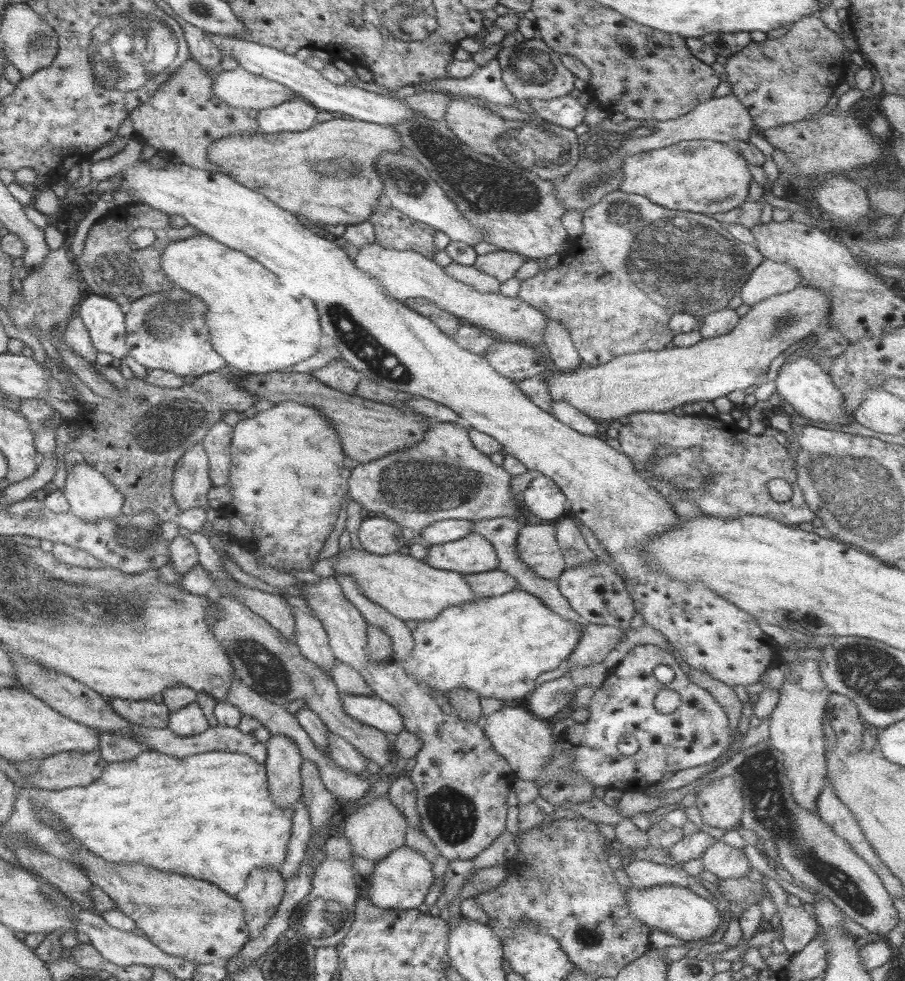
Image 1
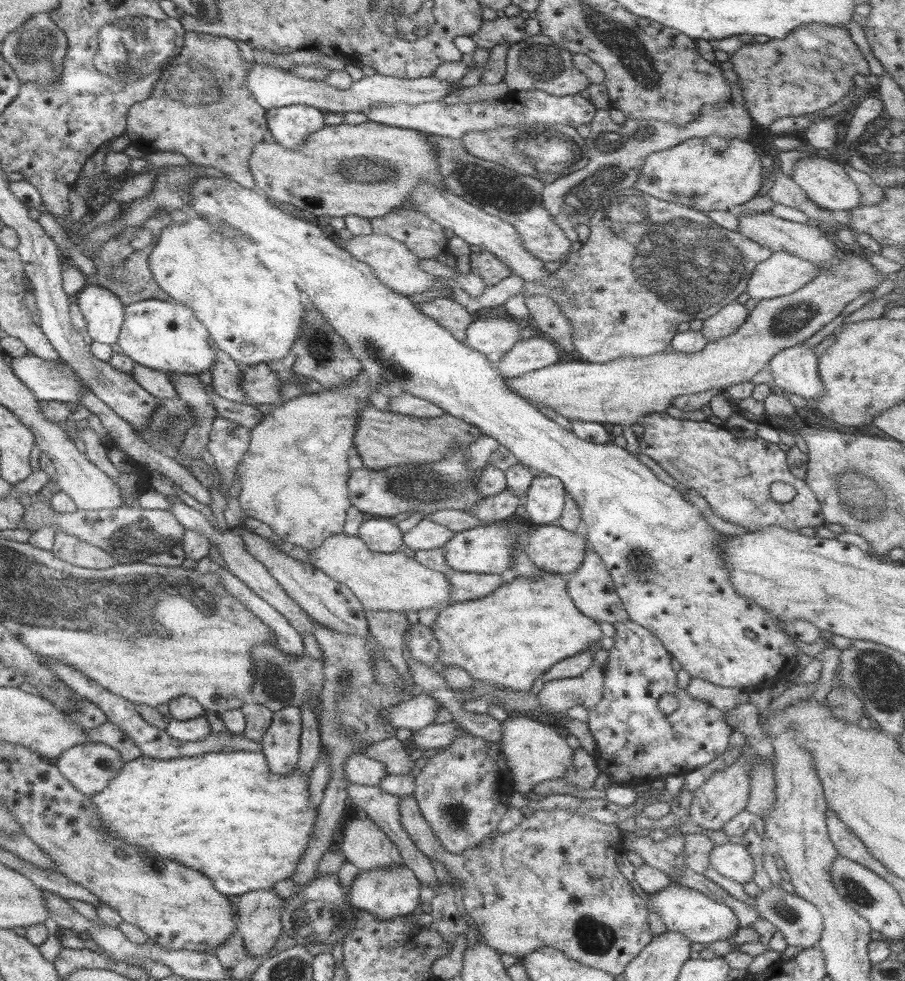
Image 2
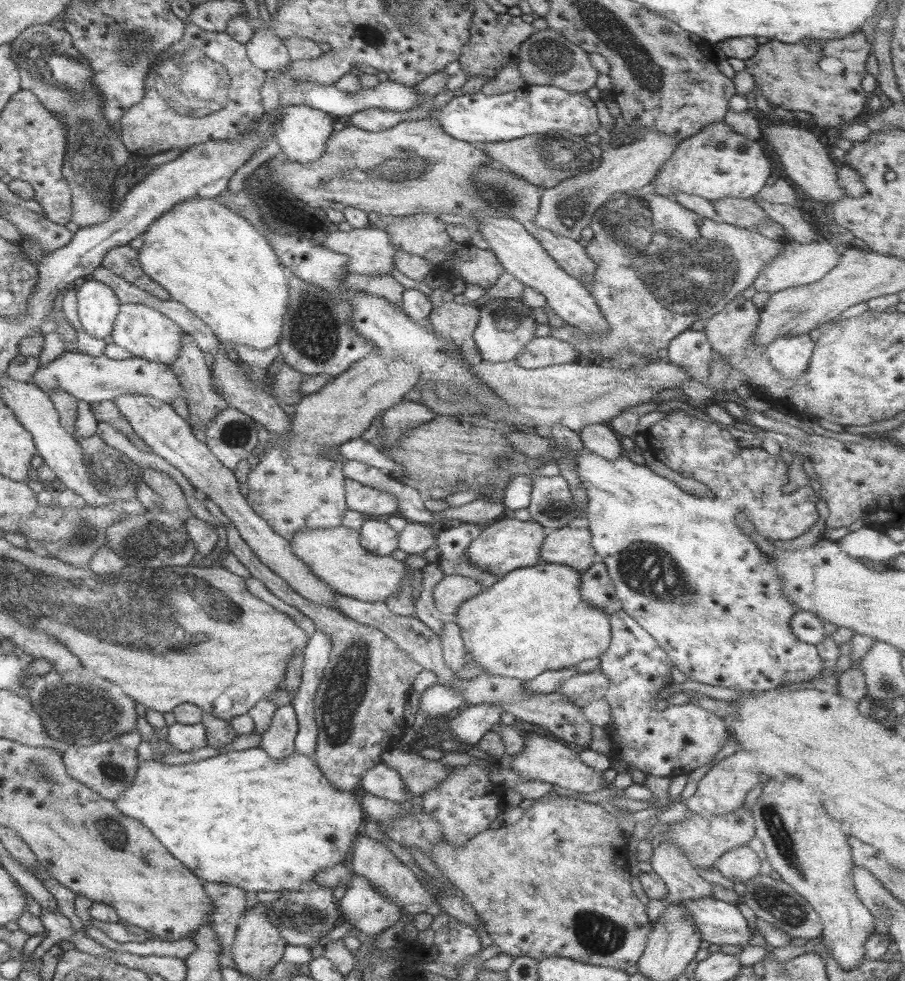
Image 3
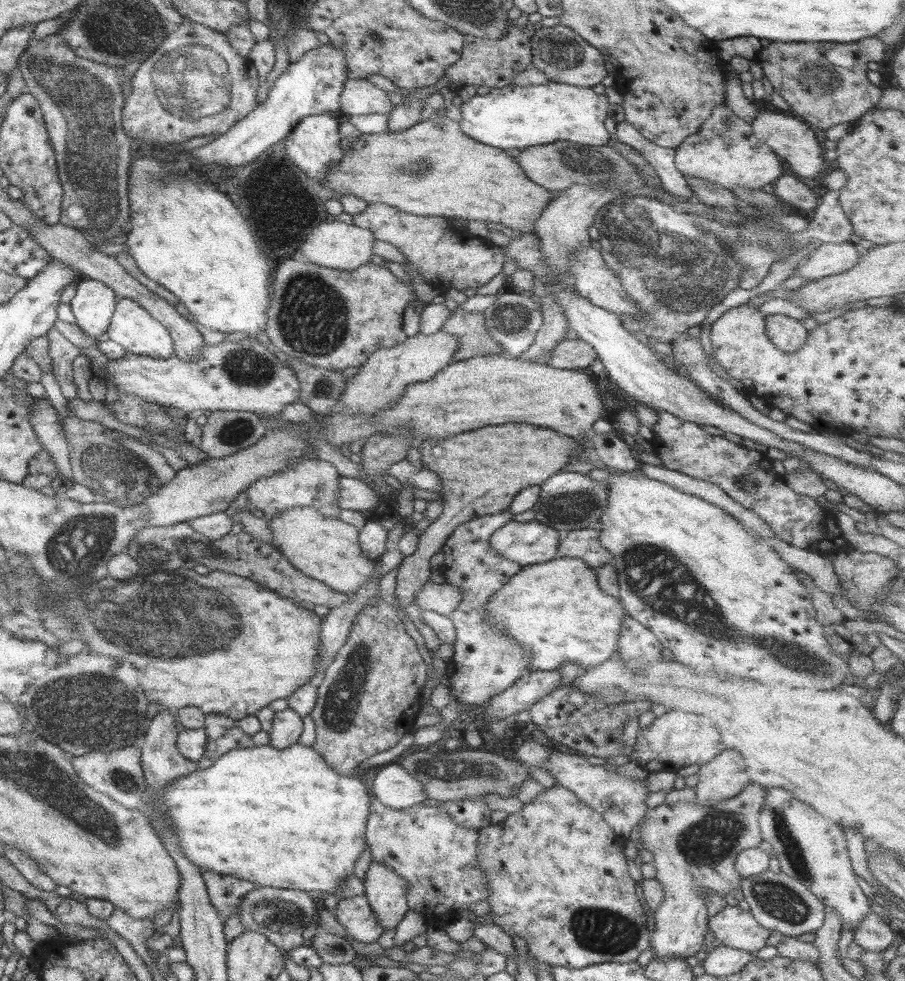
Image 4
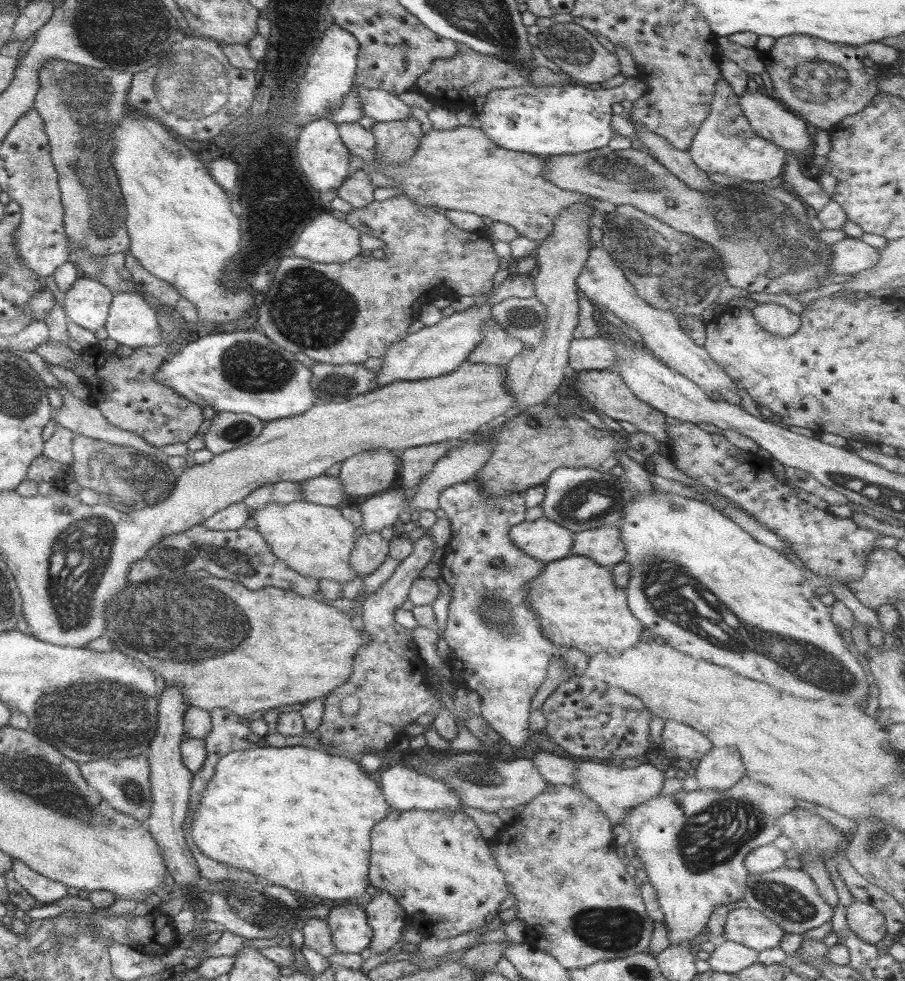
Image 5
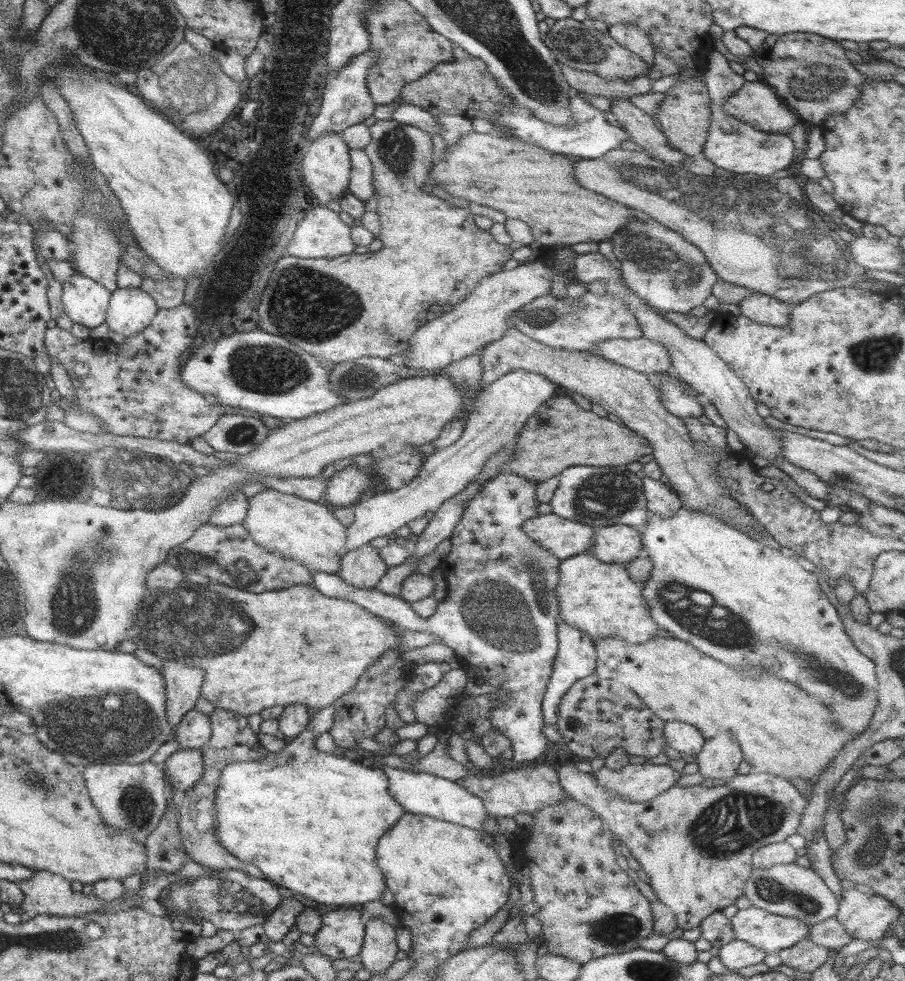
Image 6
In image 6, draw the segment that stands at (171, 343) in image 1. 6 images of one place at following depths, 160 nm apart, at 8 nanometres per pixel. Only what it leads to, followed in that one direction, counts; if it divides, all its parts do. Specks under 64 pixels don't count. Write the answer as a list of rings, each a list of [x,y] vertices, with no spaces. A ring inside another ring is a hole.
[[[140,287],[117,288],[111,293],[105,322],[110,329],[126,338],[142,332],[158,309],[155,300]]]

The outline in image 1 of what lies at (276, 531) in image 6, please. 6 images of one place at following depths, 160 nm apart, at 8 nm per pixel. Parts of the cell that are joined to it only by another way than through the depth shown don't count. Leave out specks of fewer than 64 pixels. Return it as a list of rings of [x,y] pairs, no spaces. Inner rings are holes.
[[[350,547],[335,554],[334,570],[336,574],[349,574],[362,589],[366,599],[380,605],[400,620],[432,620],[444,608],[462,606],[468,602],[476,602],[478,597],[471,586],[468,586],[463,573],[443,571],[432,568],[424,561],[401,553],[377,555],[364,549]]]

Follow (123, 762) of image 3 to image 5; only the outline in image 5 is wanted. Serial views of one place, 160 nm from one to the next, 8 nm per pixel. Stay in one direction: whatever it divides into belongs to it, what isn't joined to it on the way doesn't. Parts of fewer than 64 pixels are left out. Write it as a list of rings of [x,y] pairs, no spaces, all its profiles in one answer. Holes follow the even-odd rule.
[[[139,754],[132,758],[98,759],[79,764],[84,780],[115,810],[130,815],[146,824],[151,813],[150,767],[147,754]]]

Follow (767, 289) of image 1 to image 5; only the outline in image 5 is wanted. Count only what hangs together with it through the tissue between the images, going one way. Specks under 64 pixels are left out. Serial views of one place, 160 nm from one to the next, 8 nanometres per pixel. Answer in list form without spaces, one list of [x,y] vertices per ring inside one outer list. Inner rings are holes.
[[[846,236],[831,246],[834,257],[830,257],[828,268],[833,274],[854,275],[866,271],[878,263],[879,249],[868,245],[861,238]]]

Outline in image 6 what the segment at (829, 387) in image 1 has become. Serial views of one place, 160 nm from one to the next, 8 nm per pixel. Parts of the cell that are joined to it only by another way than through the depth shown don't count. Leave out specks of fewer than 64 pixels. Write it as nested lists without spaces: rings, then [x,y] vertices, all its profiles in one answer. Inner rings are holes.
[[[755,293],[739,303],[741,314],[758,324],[781,327],[791,321],[792,305],[773,296]]]

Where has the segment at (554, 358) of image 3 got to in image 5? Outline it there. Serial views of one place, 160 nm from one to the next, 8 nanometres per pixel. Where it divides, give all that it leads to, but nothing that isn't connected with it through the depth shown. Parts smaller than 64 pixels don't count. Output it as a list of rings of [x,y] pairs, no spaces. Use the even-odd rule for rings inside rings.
[[[603,337],[572,339],[568,366],[575,371],[612,370],[617,365],[617,351]]]

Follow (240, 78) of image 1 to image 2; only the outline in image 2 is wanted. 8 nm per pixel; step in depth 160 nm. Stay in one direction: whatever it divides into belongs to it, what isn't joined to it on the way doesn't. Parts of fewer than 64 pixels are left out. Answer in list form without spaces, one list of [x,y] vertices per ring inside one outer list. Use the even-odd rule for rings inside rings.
[[[257,63],[252,65],[253,67],[246,77],[246,88],[250,89],[251,95],[254,95],[254,98],[265,109],[304,104],[317,108],[326,114],[362,113],[379,102],[385,102],[389,105],[399,102],[416,105],[423,102],[442,101],[452,90],[464,88],[459,84],[459,81],[456,83],[456,81],[438,80],[433,75],[416,79],[403,79],[375,73],[372,76],[365,75],[360,81],[353,81],[346,90],[342,90],[330,86],[326,81],[306,80],[270,65],[258,65]]]

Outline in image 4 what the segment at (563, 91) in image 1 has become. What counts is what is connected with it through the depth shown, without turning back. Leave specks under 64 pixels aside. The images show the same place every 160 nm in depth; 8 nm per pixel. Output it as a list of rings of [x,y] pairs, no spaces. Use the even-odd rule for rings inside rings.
[[[558,24],[552,28],[543,27],[531,38],[532,65],[541,70],[550,81],[591,88],[600,84],[607,76],[603,55],[577,32]]]

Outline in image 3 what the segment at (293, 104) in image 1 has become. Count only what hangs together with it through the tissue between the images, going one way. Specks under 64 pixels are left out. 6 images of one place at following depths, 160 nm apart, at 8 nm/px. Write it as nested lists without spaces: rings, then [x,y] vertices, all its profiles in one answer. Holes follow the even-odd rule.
[[[308,105],[286,106],[274,124],[276,148],[282,153],[282,156],[294,162],[314,162],[324,154],[326,143],[334,132],[333,123],[335,121],[326,112]]]

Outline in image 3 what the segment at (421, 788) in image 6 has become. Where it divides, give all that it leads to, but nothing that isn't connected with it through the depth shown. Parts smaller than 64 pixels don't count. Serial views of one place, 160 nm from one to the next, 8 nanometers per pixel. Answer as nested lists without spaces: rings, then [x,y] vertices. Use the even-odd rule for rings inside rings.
[[[382,762],[365,770],[359,785],[366,792],[380,798],[387,798],[394,802],[404,802],[407,800],[404,791],[407,788],[406,783],[396,770]]]

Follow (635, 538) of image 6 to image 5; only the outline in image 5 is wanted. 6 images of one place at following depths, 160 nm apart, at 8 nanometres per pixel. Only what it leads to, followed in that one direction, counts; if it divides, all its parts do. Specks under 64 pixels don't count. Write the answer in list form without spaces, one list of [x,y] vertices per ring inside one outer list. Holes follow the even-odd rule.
[[[599,527],[573,534],[572,555],[590,557],[603,567],[610,568],[625,560],[626,549],[616,527]]]

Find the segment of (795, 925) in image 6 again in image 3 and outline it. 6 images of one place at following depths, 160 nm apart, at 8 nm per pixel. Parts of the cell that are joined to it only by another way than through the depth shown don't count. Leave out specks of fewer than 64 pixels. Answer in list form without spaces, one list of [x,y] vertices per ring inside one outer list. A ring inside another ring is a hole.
[[[704,897],[680,901],[680,904],[698,927],[702,941],[744,948],[754,934],[740,909],[729,902]]]

